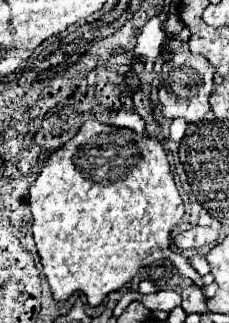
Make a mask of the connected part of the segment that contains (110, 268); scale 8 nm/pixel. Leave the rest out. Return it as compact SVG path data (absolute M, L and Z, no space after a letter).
M85 121L71 141L51 153L43 171L31 185L29 205L33 213L31 233L53 297L65 301L75 291L81 291L93 307L111 291L131 281L141 267L169 259L171 229L185 215L183 199L177 191L161 141L151 135L139 139L133 129L125 127L101 131L97 121Z

